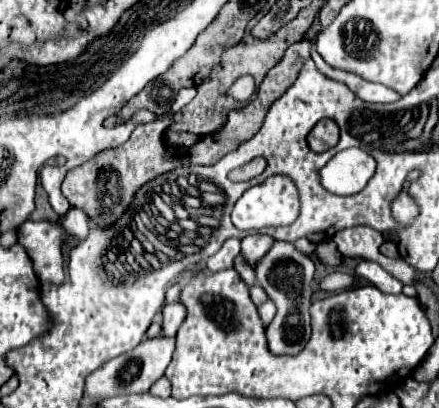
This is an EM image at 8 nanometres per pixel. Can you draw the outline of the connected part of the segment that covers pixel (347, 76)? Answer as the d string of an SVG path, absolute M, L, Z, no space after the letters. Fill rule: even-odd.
M312 52L312 60L316 62L316 68L326 76L326 78L332 78L336 82L344 82L360 100L366 100L366 102L396 102L400 98L398 92L394 92L392 88L388 86L382 86L382 84L374 84L374 82L366 82L362 80L360 76L352 74L352 72L344 72L344 70L336 70L332 66L328 66L318 52Z

